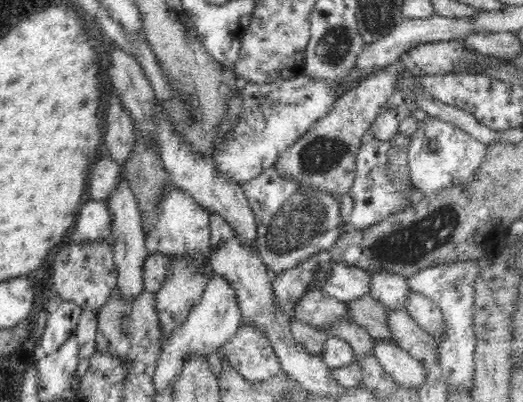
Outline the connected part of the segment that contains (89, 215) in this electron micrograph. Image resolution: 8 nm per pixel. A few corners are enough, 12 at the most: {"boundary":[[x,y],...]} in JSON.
{"boundary":[[102,200],[82,204],[72,242],[112,240],[111,214]]}

